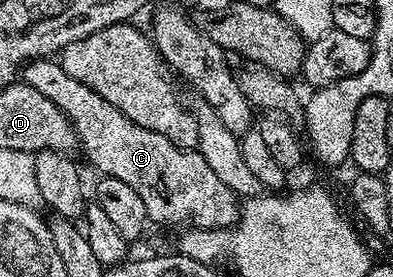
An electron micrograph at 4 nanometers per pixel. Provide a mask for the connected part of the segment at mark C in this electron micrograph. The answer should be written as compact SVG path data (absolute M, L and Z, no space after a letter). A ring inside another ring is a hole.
M58 60L31 61L21 70L21 81L22 84L41 91L45 99L51 99L61 109L71 120L71 126L79 140L79 149L87 152L92 167L100 169L98 172L104 177L121 179L121 183L133 187L141 203L145 203L145 211L154 224L156 221L159 225L187 225L183 227L191 229L231 229L238 222L240 198L229 187L225 187L221 179L217 179L217 174L210 169L209 163L205 163L198 149L182 149L169 143L165 135L157 135L157 131L149 131L149 127L133 123L133 119L121 115L113 103L105 103L97 91L85 87L85 83L77 83L77 79L65 72Z

